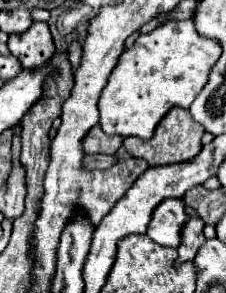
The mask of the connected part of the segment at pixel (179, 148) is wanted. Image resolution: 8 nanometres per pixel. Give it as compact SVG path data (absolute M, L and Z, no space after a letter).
M172 108L160 120L160 124L156 126L156 132L154 132L154 136L150 140L140 140L136 136L130 136L130 138L124 138L124 148L132 156L146 160L150 166L176 164L176 162L192 160L202 150L202 142L200 142L202 134L204 134L204 128L198 122L194 122L194 118L188 114L188 110L184 110L184 108Z

